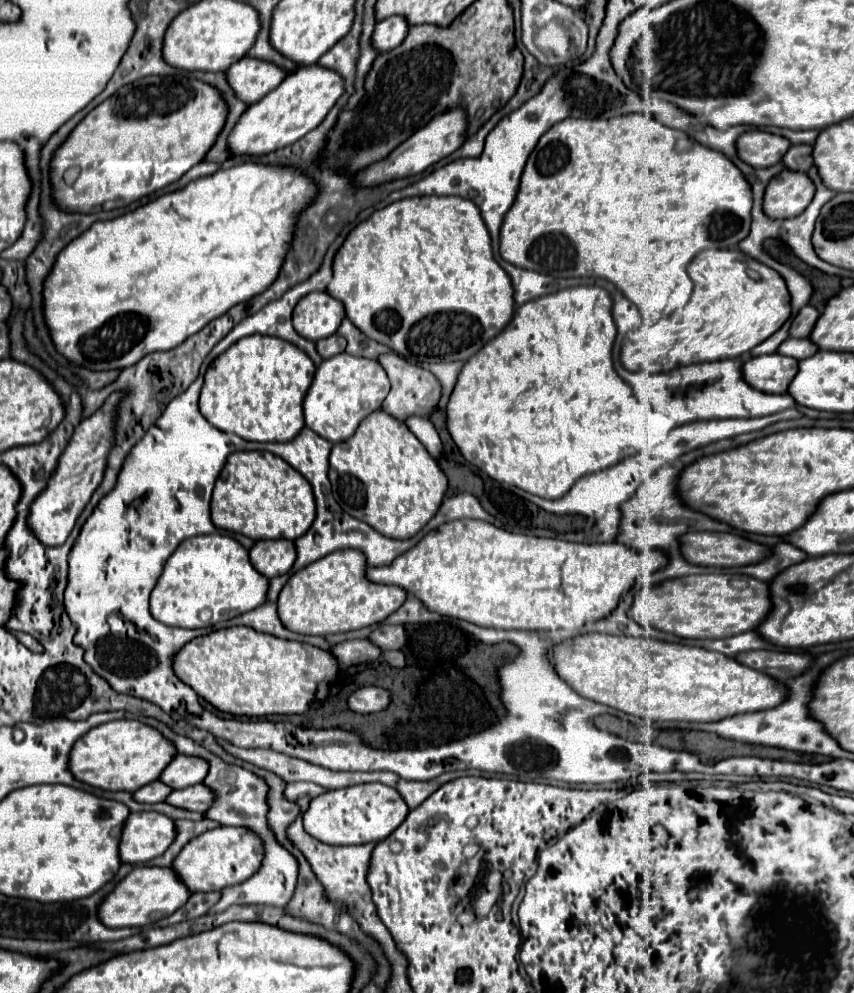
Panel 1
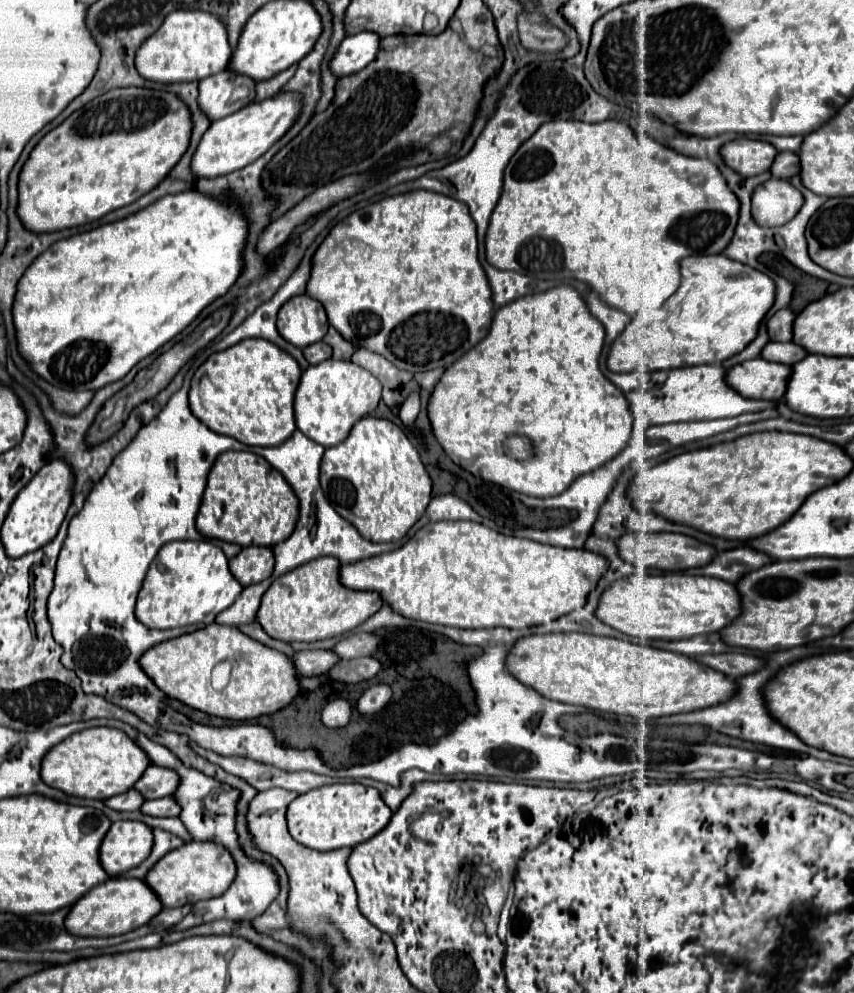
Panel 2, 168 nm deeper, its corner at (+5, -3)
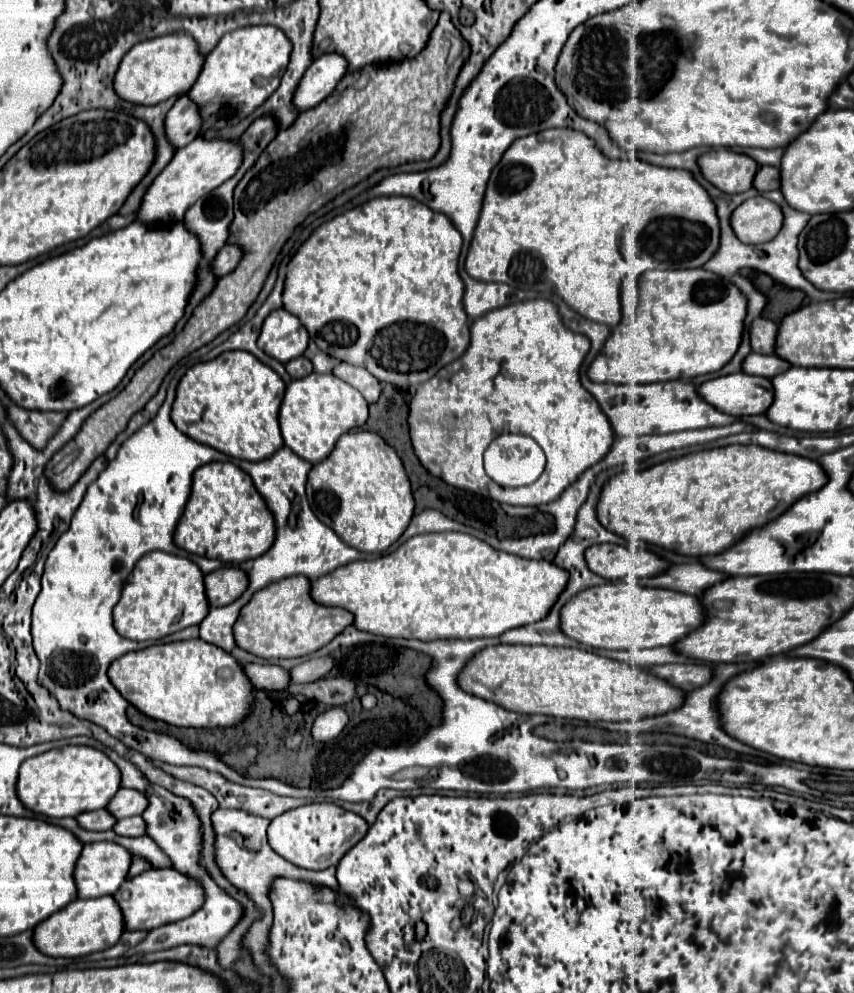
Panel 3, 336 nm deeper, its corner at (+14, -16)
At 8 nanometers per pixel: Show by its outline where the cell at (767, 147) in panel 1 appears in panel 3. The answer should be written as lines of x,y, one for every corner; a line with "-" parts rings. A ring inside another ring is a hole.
726,148
702,154
698,166
702,176
726,194
738,194
752,188
754,174
758,172
758,164
750,156

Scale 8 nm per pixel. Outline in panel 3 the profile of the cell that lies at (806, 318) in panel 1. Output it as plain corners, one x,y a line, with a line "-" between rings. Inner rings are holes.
756,318
750,324
750,342
752,352
758,354
772,354
774,352
774,340
776,340
776,324
766,318

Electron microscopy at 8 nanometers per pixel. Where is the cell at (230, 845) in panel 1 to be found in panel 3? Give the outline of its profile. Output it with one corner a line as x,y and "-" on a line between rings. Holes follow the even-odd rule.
152,868
126,880
114,894
114,900
118,900
118,906
122,908
124,930
154,930
194,914
204,904
204,890
196,880
176,872
174,868

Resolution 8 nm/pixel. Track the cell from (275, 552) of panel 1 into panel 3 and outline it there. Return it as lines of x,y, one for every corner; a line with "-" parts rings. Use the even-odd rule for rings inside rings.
236,566
218,568
206,574
204,580
206,580
206,598
210,600
210,608
234,602
248,586
248,576

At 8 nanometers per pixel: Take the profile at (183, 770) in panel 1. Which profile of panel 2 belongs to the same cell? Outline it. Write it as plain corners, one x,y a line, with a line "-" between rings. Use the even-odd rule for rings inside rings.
147,767
143,777
135,783
137,791
145,799
159,799
165,795
173,795
175,787
179,785
177,771
171,771
169,767

